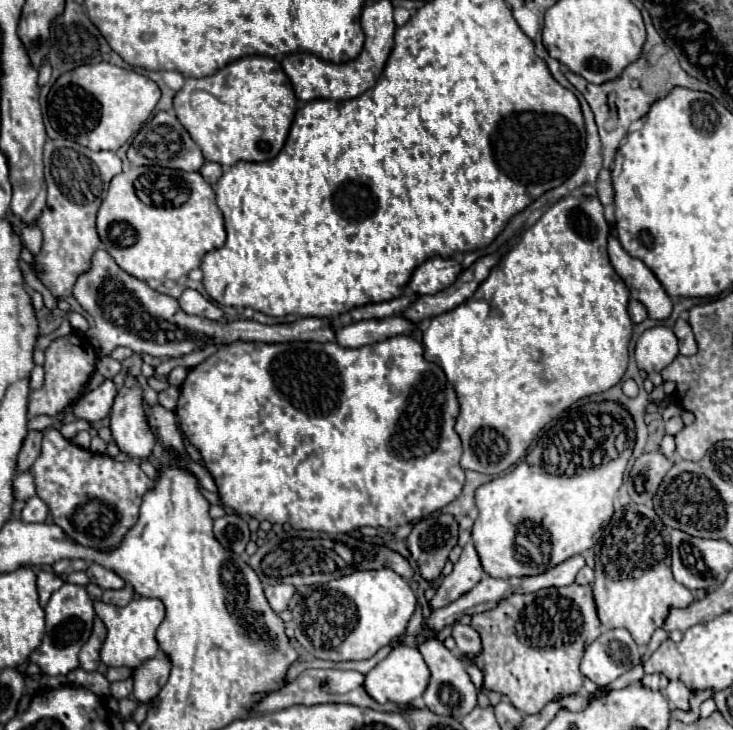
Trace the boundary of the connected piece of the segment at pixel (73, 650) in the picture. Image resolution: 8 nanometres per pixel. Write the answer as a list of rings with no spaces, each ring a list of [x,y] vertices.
[[[64,583],[46,605],[46,635],[38,647],[40,653],[32,653],[30,661],[36,663],[46,675],[66,675],[74,671],[78,667],[78,653],[92,633],[92,623],[94,607],[90,595],[86,593],[86,587]]]

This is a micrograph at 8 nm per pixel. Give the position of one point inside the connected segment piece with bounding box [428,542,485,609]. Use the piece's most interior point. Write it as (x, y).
(468, 571)

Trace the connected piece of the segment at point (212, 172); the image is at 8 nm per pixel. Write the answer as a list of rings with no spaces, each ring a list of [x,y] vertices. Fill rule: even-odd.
[[[204,163],[200,169],[200,175],[206,179],[206,183],[214,185],[222,177],[222,167],[218,163]]]

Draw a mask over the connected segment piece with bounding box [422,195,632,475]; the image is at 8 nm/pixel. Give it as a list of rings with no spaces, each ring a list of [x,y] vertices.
[[[582,195],[562,197],[554,205],[550,205],[550,209],[532,227],[522,231],[516,245],[512,245],[508,249],[508,253],[500,259],[500,263],[492,267],[486,281],[480,283],[478,291],[470,299],[466,299],[456,309],[442,313],[430,321],[428,329],[424,331],[424,339],[422,339],[424,341],[424,357],[444,369],[448,381],[452,383],[452,387],[458,395],[460,415],[456,421],[456,433],[460,435],[462,447],[464,447],[464,453],[460,459],[462,469],[472,469],[472,471],[486,473],[486,475],[500,475],[502,471],[512,467],[526,453],[526,449],[532,443],[532,439],[536,437],[536,433],[552,417],[560,415],[574,401],[588,397],[592,393],[602,393],[622,379],[626,365],[628,365],[628,343],[632,337],[632,321],[628,315],[630,291],[626,289],[624,281],[618,277],[618,273],[610,265],[608,253],[606,253],[606,241],[608,241],[608,223],[604,219],[604,207],[598,201],[598,197],[582,197]]]

